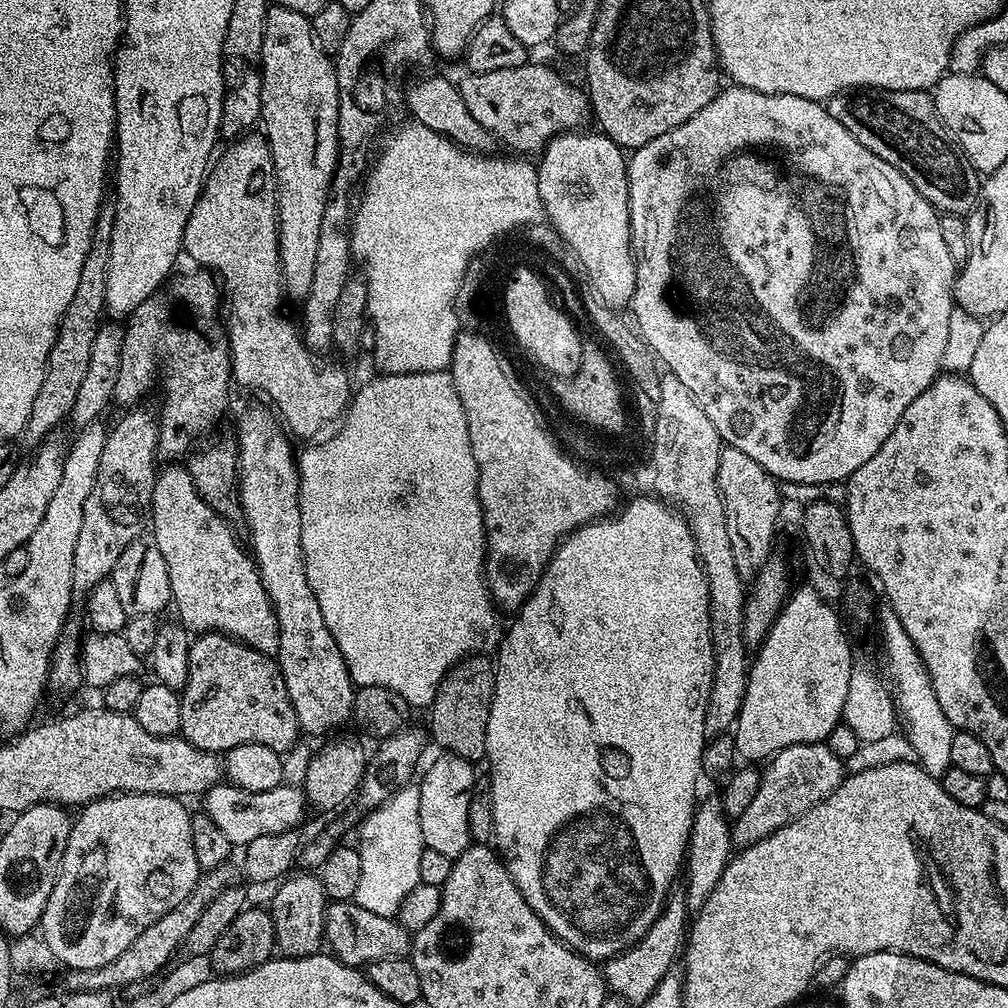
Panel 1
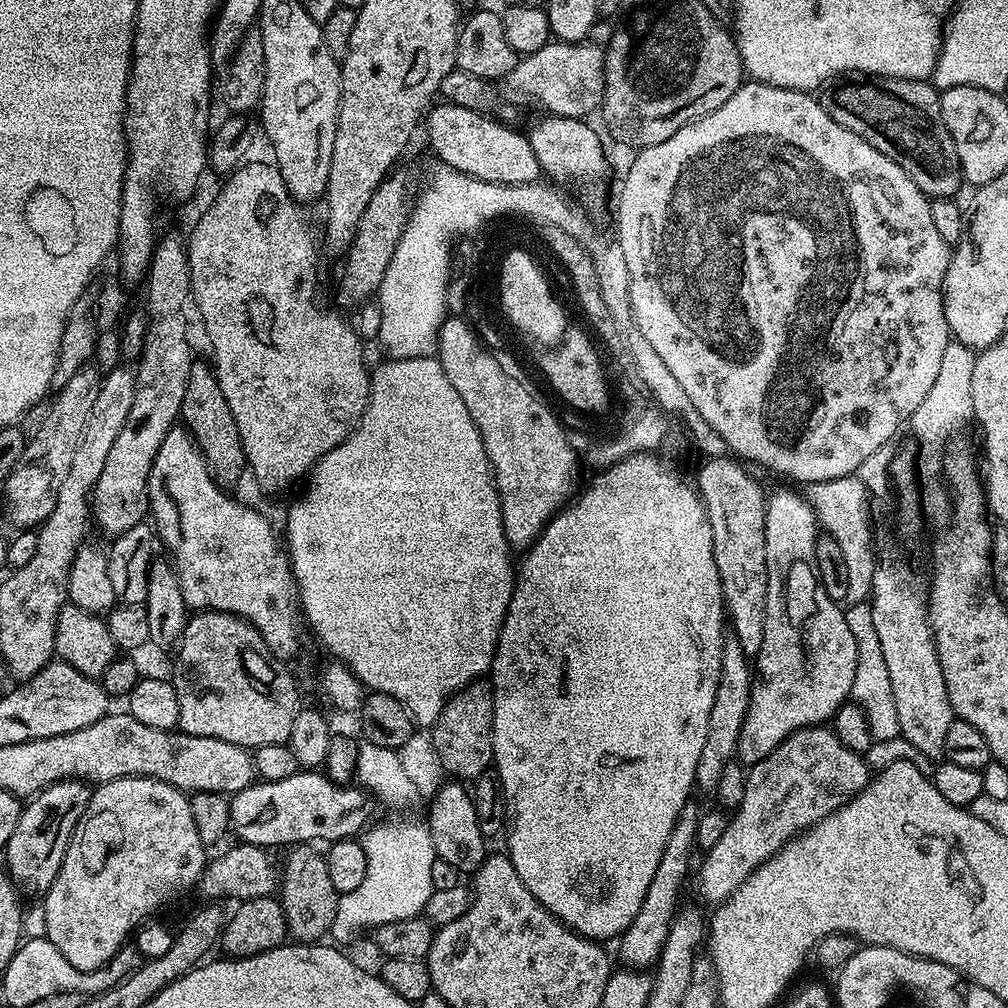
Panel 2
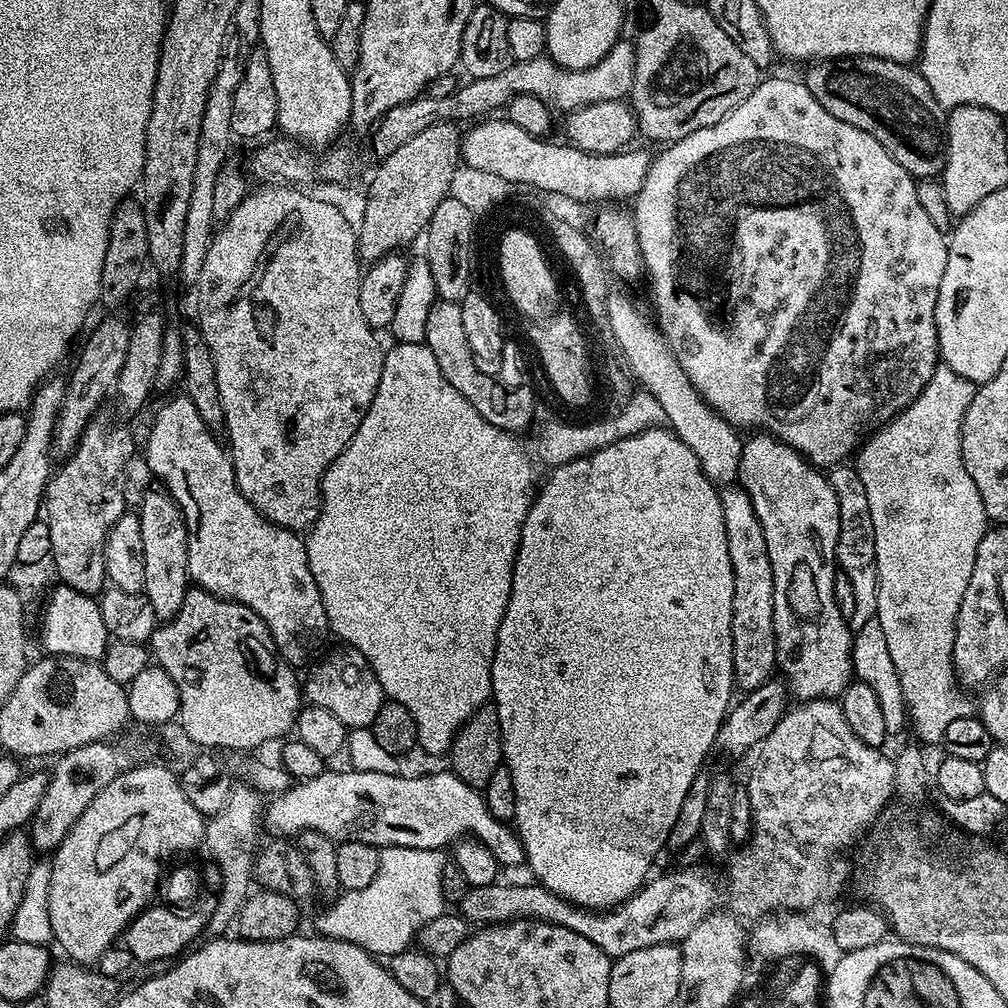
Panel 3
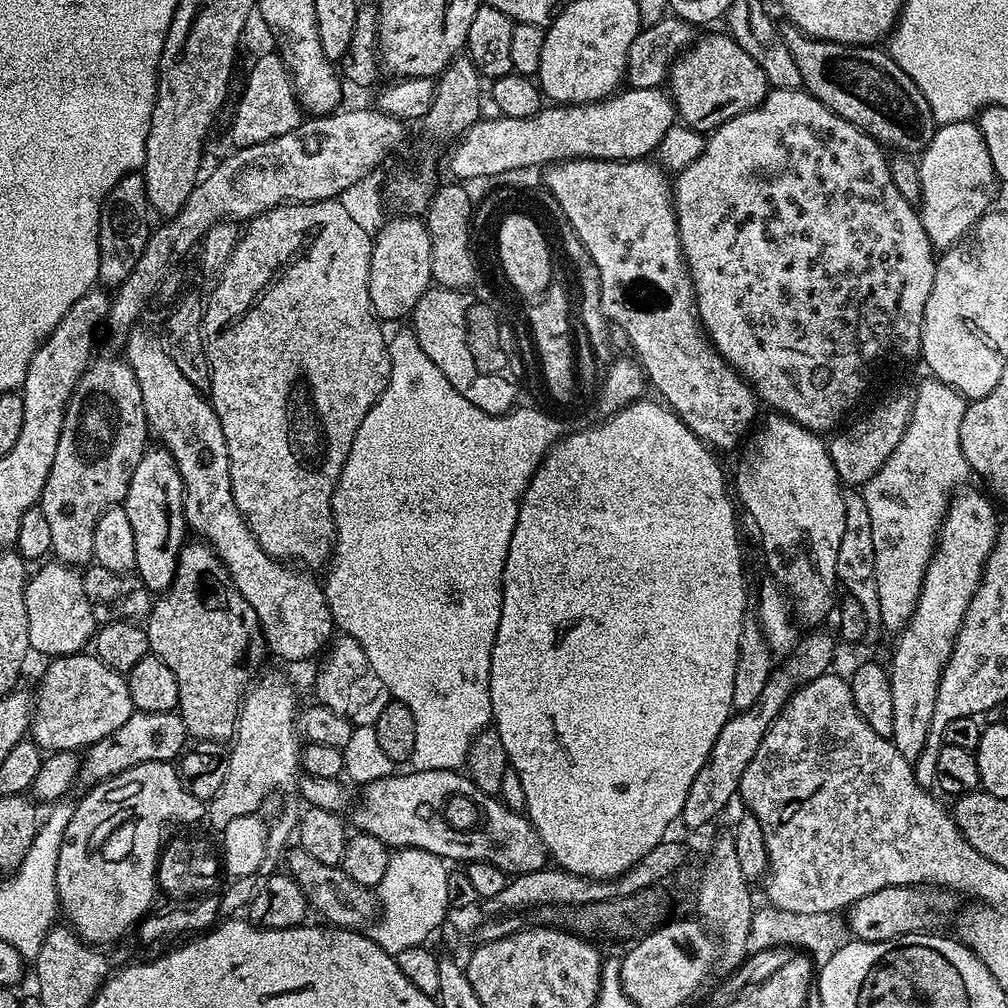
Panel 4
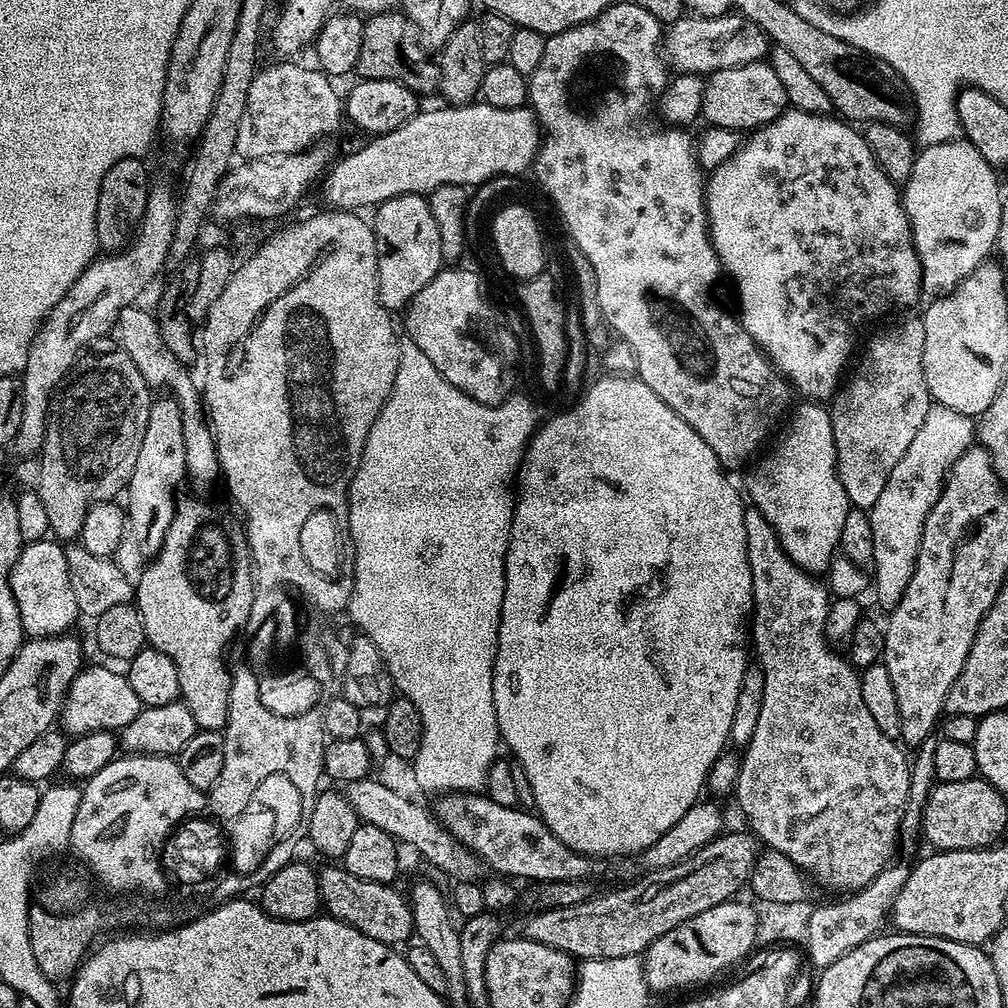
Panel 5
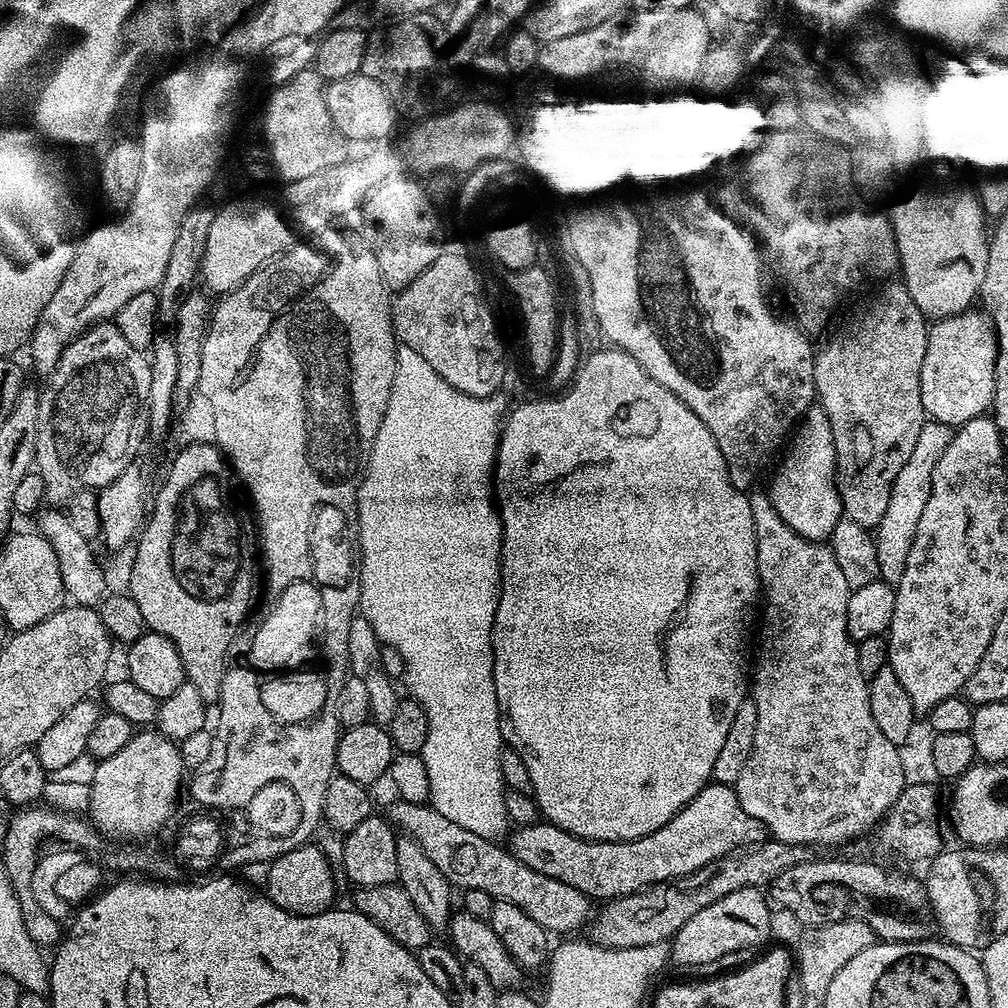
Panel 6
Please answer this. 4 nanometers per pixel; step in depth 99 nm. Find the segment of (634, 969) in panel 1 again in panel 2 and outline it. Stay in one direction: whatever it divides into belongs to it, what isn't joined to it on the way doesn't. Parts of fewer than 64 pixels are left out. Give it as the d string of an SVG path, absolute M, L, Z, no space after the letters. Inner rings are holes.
M695 803L685 804L680 811L678 822L674 830L670 830L670 838L666 840L666 850L662 852L662 859L658 862L658 870L654 872L654 879L650 882L650 890L646 890L646 898L638 910L632 925L619 937L620 964L629 969L648 970L657 963L663 944L667 940L668 930L672 921L677 918L680 907L680 891L688 880L688 871L693 871L692 851L697 851L696 831L700 816L694 806Z

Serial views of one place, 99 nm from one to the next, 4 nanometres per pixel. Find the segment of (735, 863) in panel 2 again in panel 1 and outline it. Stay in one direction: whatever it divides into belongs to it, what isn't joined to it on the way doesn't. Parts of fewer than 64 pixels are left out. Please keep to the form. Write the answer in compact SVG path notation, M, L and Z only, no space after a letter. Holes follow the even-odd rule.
M827 743L783 748L767 761L766 767L768 769L764 768L760 773L760 785L750 806L731 825L733 845L747 846L774 834L774 830L786 826L822 802L846 775L845 761L830 754Z

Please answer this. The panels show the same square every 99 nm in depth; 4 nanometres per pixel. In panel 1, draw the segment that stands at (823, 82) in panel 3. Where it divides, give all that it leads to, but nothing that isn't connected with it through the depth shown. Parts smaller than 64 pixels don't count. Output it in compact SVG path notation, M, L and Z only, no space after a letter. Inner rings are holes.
M849 90L830 97L826 107L862 146L901 171L938 213L967 217L972 211L980 196L981 173L949 136L936 113L936 101L927 91Z

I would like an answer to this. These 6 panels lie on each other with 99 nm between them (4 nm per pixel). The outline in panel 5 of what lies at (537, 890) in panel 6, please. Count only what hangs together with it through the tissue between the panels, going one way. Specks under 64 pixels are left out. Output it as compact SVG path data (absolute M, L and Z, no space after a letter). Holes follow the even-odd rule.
M372 779L355 780L346 785L350 806L354 806L363 823L378 826L378 830L386 830L386 834L390 834L401 845L409 844L414 851L421 852L438 871L445 872L452 882L474 884L485 879L486 865L480 856L471 852L462 842L458 842L454 834L446 831L429 809L427 812L418 801L403 796L398 789Z

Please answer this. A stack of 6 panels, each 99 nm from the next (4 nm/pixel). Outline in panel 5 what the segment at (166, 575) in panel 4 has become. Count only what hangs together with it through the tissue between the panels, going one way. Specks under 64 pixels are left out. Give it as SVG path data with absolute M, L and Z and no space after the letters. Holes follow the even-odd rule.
M164 394L153 399L148 411L146 434L142 434L142 446L138 450L138 462L134 462L134 474L130 474L126 497L126 520L136 531L136 540L151 558L162 546L166 530L176 513L176 487L185 483L188 467L186 466L186 442L184 441L184 417L180 403L171 395ZM173 495L173 496L172 496Z

